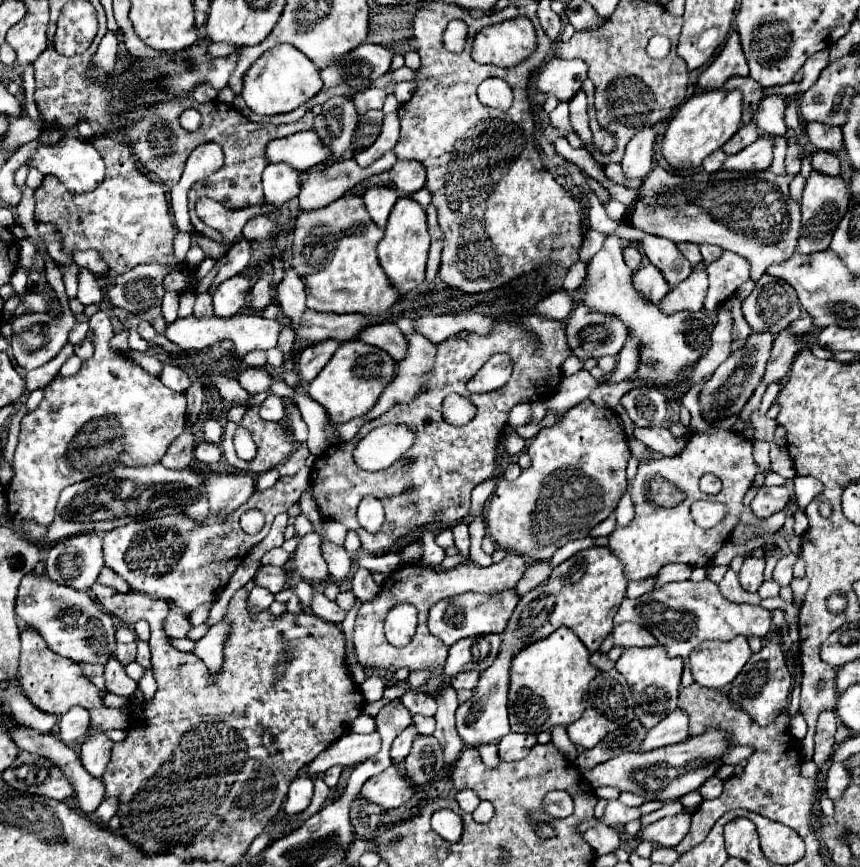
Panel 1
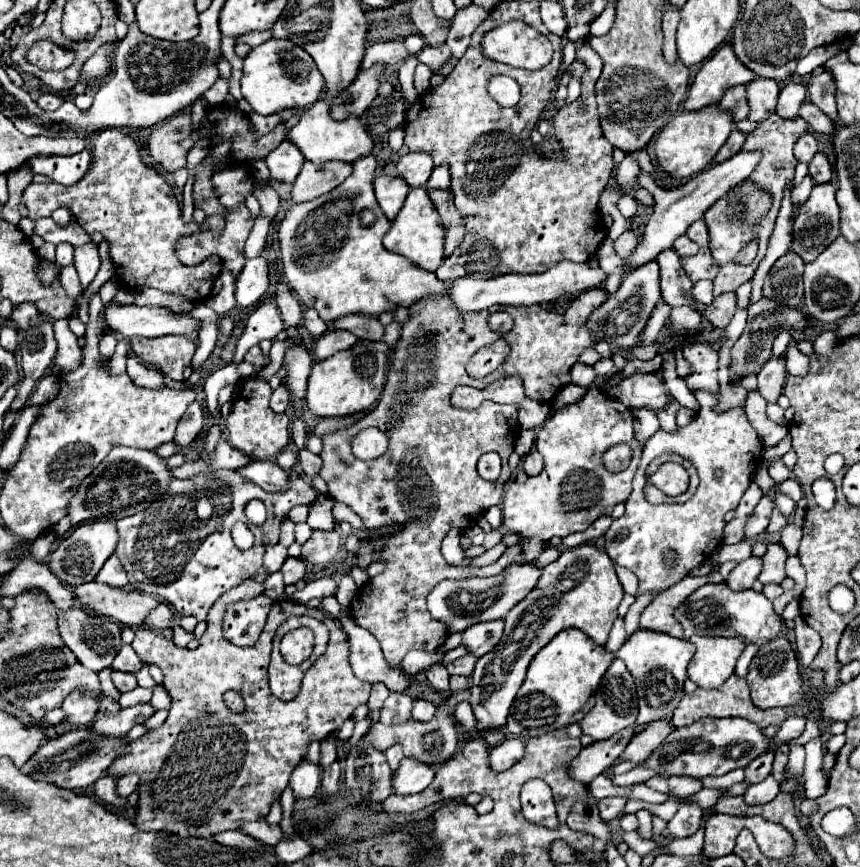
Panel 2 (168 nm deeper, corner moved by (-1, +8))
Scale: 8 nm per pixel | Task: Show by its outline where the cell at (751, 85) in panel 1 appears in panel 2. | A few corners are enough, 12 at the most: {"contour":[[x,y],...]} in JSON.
{"contour":[[746,86],[726,90],[722,110],[730,110],[734,122],[748,116]]}

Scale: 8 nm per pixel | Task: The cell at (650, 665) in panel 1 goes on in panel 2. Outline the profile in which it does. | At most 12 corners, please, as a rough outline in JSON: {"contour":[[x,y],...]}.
{"contour":[[638,628],[616,652],[636,680],[636,726],[670,718],[694,644]]}

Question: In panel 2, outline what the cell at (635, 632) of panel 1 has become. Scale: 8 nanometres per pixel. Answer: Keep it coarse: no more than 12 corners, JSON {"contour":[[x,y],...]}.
{"contour":[[686,576],[658,594],[642,612],[640,626],[684,638],[674,610],[708,582]]}

